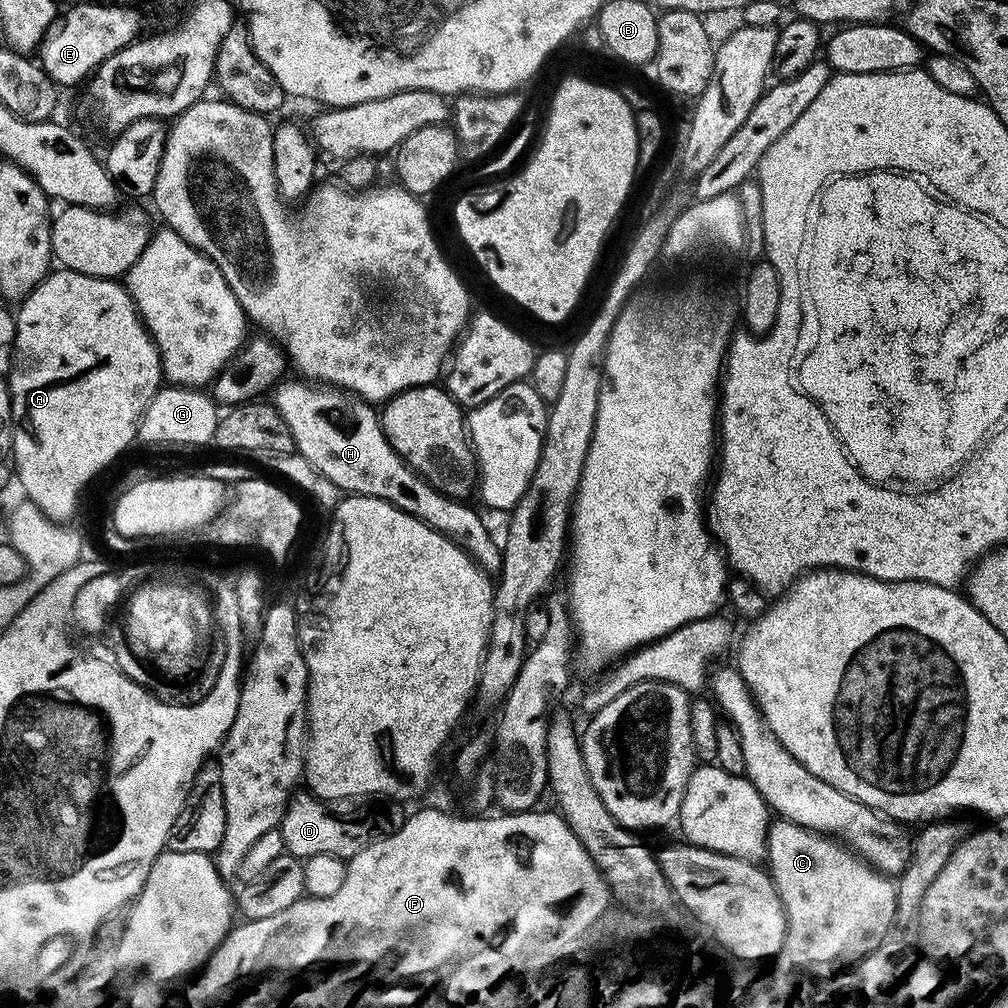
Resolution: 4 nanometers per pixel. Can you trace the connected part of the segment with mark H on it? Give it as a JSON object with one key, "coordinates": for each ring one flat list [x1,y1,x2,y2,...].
{"coordinates":[[284,378,275,385,274,407,292,435,295,451,318,470,341,493,373,496,390,502,398,510,417,516,423,524,453,540,485,573,501,570,501,545,492,541,484,520,463,499,445,496,424,479,390,446,377,409,339,388,321,386,303,378]]}

